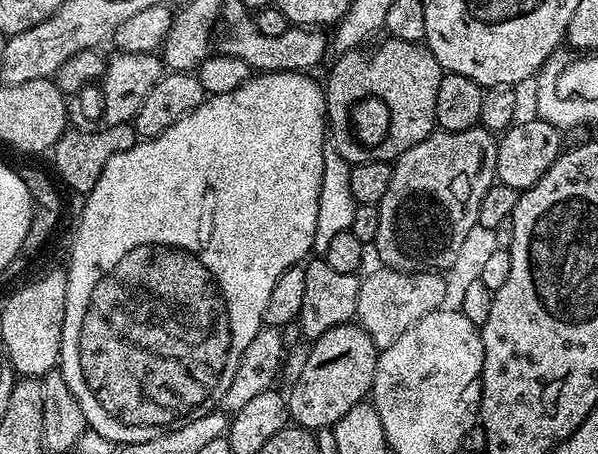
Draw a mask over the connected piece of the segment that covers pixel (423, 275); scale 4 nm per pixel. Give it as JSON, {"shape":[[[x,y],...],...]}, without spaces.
{"shape":[[[383,265],[377,268],[377,271],[360,279],[355,322],[368,332],[377,349],[383,349],[398,341],[398,337],[402,337],[402,333],[406,333],[410,325],[422,321],[422,317],[445,306],[448,283],[440,276],[443,274],[439,270],[395,271],[393,267]]]}

